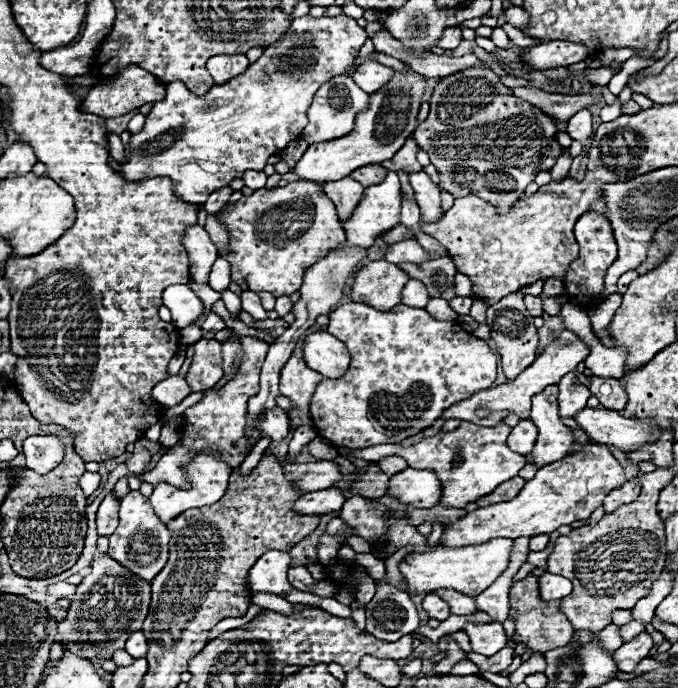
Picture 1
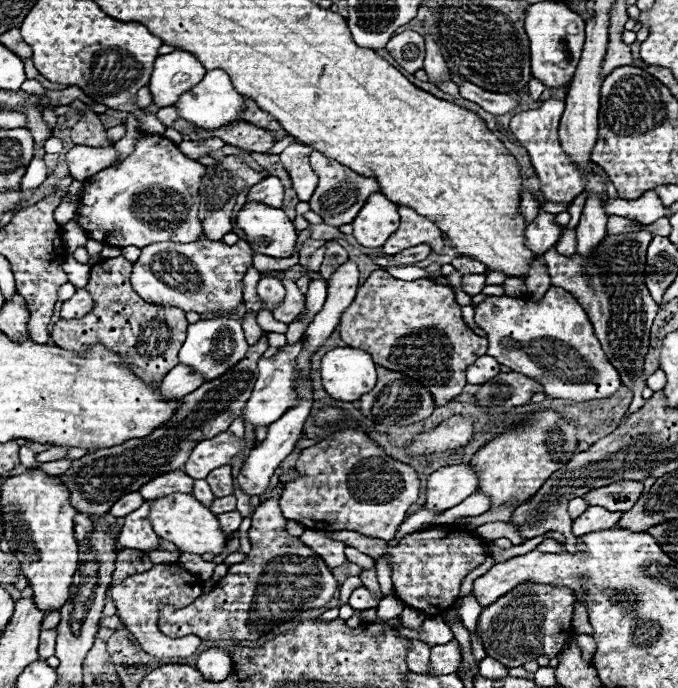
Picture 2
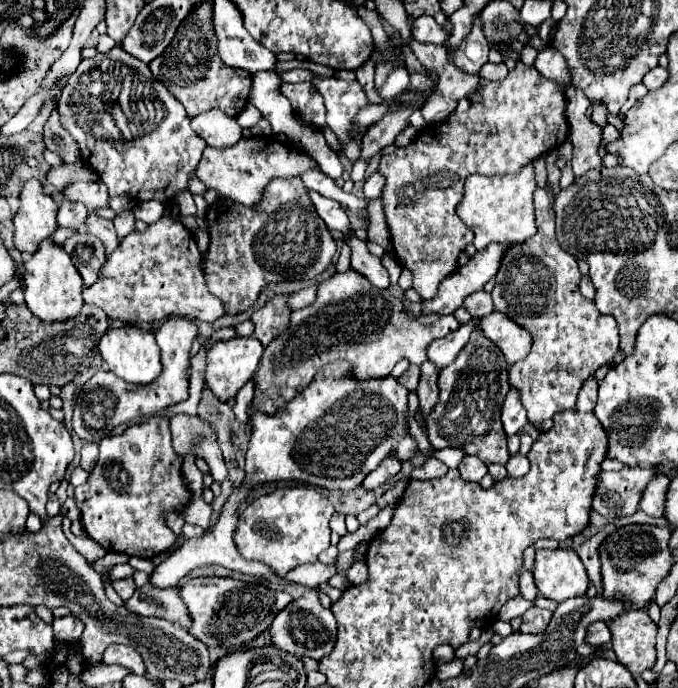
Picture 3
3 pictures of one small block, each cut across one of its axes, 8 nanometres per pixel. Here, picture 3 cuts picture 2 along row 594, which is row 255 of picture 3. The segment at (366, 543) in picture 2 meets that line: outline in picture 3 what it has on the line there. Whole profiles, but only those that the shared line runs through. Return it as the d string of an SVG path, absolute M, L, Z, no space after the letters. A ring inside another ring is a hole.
M516 64L500 82L480 80L480 90L470 96L472 108L464 114L450 114L442 124L428 124L408 146L380 158L380 172L386 176L382 192L386 224L392 234L392 248L402 266L414 274L414 290L422 298L434 298L444 276L458 268L460 252L472 242L474 234L456 214L456 206L464 196L464 180L480 168L502 168L502 174L516 174L532 160L560 148L568 138L566 120L566 88L544 78L534 66Z

